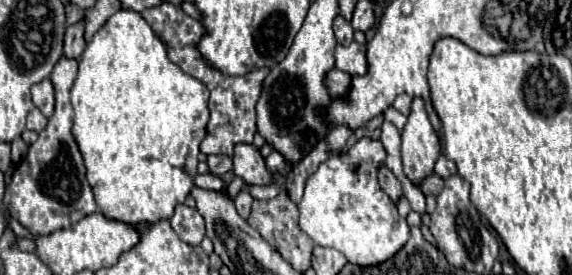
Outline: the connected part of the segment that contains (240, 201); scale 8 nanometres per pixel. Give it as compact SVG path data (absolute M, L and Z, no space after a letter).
M242 189L240 193L238 193L238 197L234 199L234 205L236 205L236 209L238 209L238 215L240 217L248 217L250 215L250 205L252 205L252 197L250 197L250 193L248 193L248 189Z

